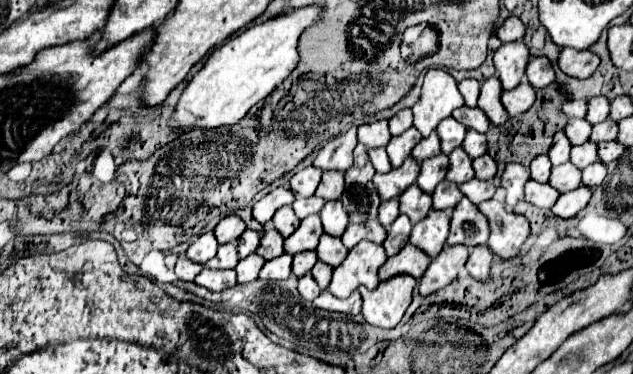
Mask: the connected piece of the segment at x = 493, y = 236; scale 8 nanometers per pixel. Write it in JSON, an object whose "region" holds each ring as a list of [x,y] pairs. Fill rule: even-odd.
{"region":[[[486,200],[484,204],[478,204],[478,208],[490,224],[488,248],[492,250],[492,254],[502,260],[514,258],[530,236],[530,222],[520,214],[508,212],[498,200]]]}

